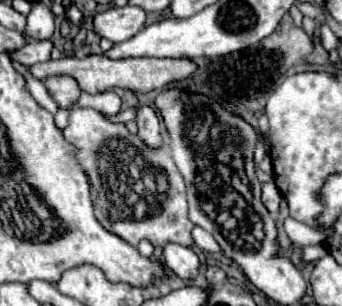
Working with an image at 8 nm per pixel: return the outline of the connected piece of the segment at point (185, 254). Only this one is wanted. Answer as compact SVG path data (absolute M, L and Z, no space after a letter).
M173 242L163 246L163 264L179 278L195 278L199 272L199 258L193 248Z

